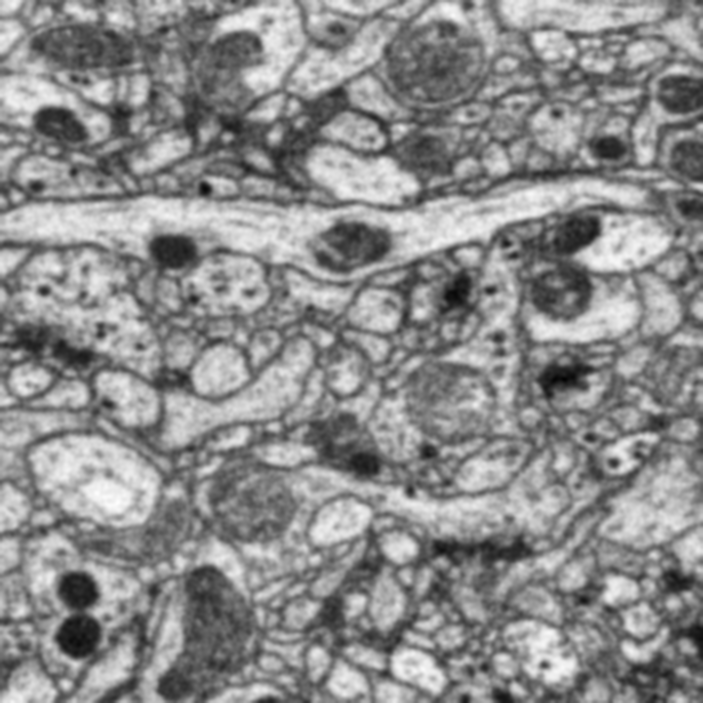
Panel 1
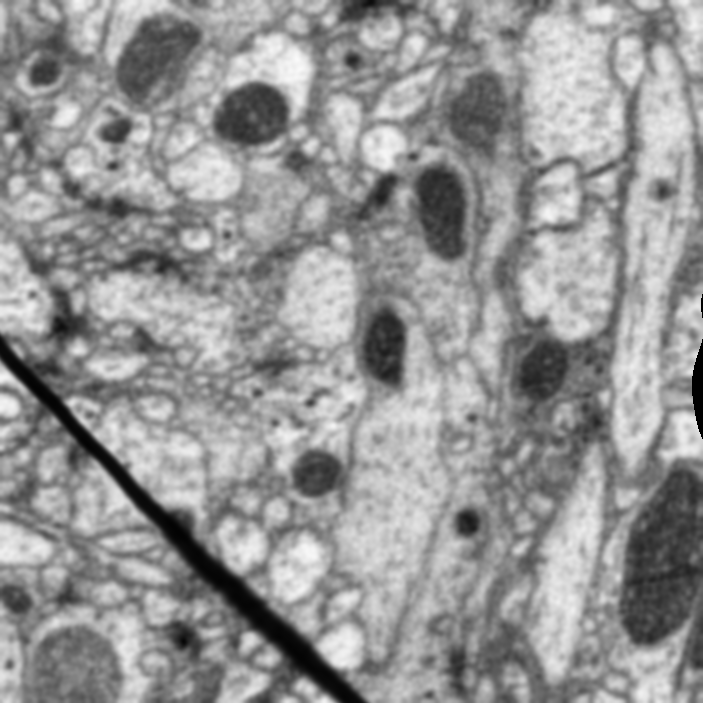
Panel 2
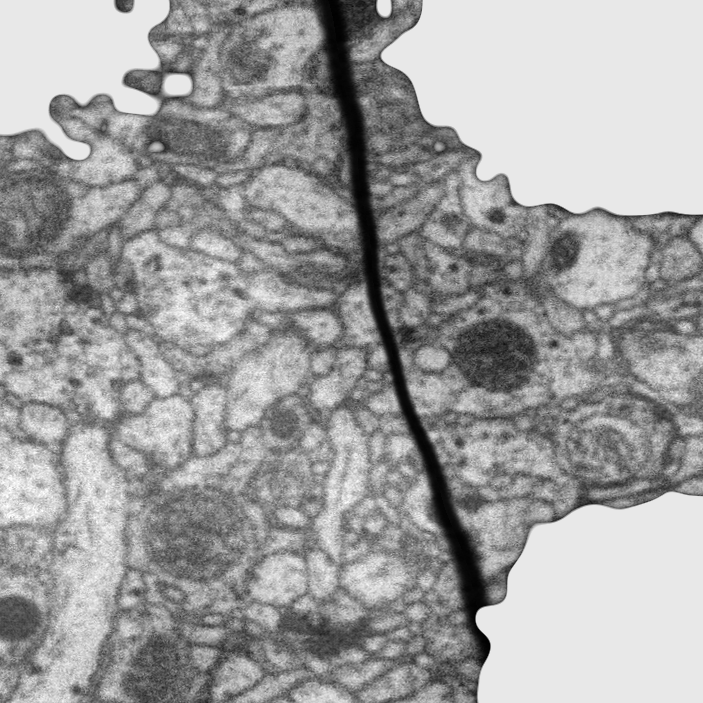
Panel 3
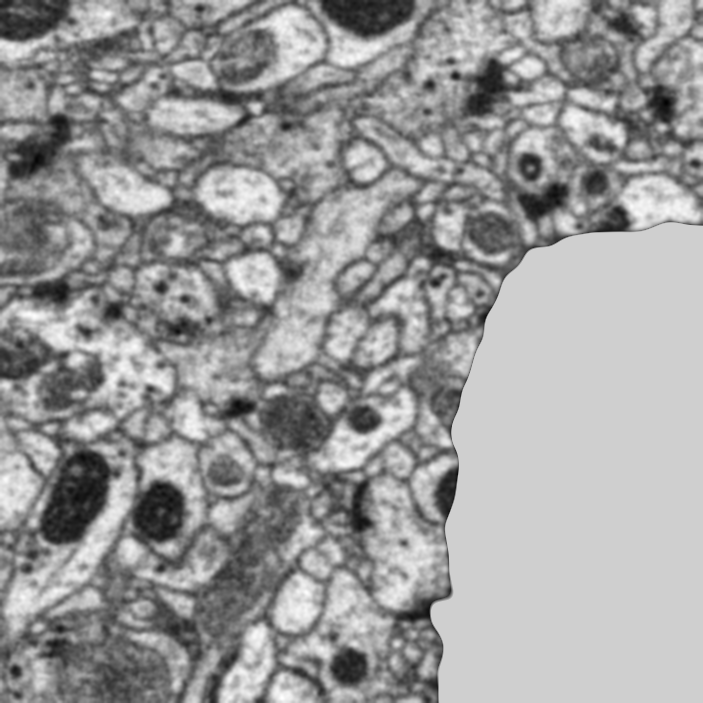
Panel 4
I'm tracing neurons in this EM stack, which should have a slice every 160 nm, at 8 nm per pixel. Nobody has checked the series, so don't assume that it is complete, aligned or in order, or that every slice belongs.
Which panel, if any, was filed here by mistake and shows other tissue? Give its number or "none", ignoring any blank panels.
2

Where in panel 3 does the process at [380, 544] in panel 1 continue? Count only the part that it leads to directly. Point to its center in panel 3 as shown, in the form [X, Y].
[378, 579]

